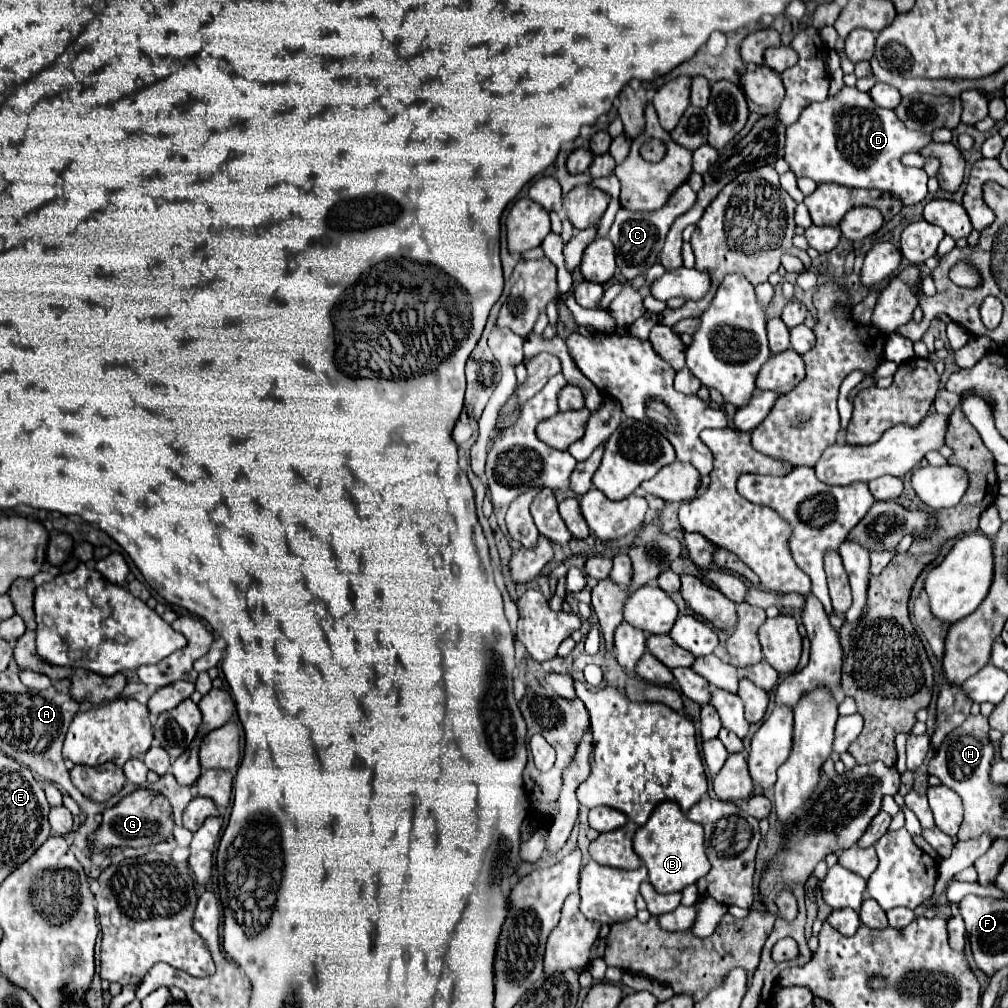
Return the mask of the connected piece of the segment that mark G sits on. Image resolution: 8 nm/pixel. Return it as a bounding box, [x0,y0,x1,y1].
[95,789,173,849]

